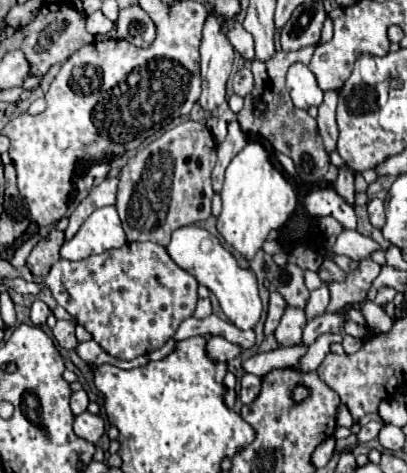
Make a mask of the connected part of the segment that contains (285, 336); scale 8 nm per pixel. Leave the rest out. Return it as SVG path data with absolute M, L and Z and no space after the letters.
M285 307L285 313L281 317L281 323L275 329L277 343L283 345L283 347L297 345L301 341L301 333L303 333L305 323L307 323L307 317L305 317L305 311L303 309Z

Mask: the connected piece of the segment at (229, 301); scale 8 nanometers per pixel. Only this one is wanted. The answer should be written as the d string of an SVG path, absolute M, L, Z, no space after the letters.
M195 225L181 227L173 233L171 243L167 245L167 253L183 271L191 273L201 285L205 285L209 291L215 293L223 313L235 327L239 327L241 331L247 331L257 325L261 317L261 299L257 293L257 279L253 271L239 267L235 257L227 249L223 249L217 237L213 237L209 231Z

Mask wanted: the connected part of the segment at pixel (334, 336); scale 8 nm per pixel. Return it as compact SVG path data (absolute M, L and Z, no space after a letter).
M323 333L313 345L309 345L307 353L299 359L297 369L305 369L305 373L315 371L321 365L323 357L329 353L329 345L331 343L341 343L341 341L343 341L341 333Z

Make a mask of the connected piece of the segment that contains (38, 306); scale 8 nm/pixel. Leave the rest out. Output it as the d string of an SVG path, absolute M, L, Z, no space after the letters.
M39 299L31 305L31 321L33 321L35 325L43 325L43 323L47 321L49 313L51 313L51 309L49 309L43 301L39 301Z

